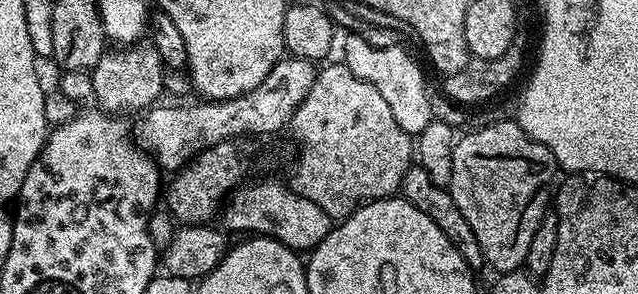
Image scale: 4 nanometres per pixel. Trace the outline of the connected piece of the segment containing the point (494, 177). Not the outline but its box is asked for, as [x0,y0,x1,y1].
[449,119,555,273]

